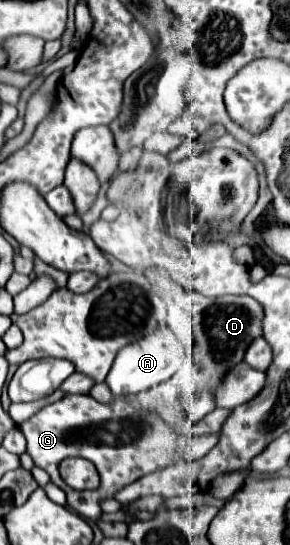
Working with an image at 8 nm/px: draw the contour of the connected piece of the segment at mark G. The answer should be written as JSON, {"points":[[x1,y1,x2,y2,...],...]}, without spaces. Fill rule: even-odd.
{"points":[[67,394,63,400,43,406,29,420,21,422,19,430,27,438,27,454,33,458,35,466,43,468,51,476,51,482,67,494,71,510,95,524,101,524,99,504,105,498,113,498,115,492,149,472,175,464,181,438,189,432,189,428,173,430,173,426,169,426,155,410,137,404,135,398,115,398,111,404,101,404,87,394],[69,456,87,458,97,466,101,476,101,486,97,490,73,490,61,482,57,466]]}

